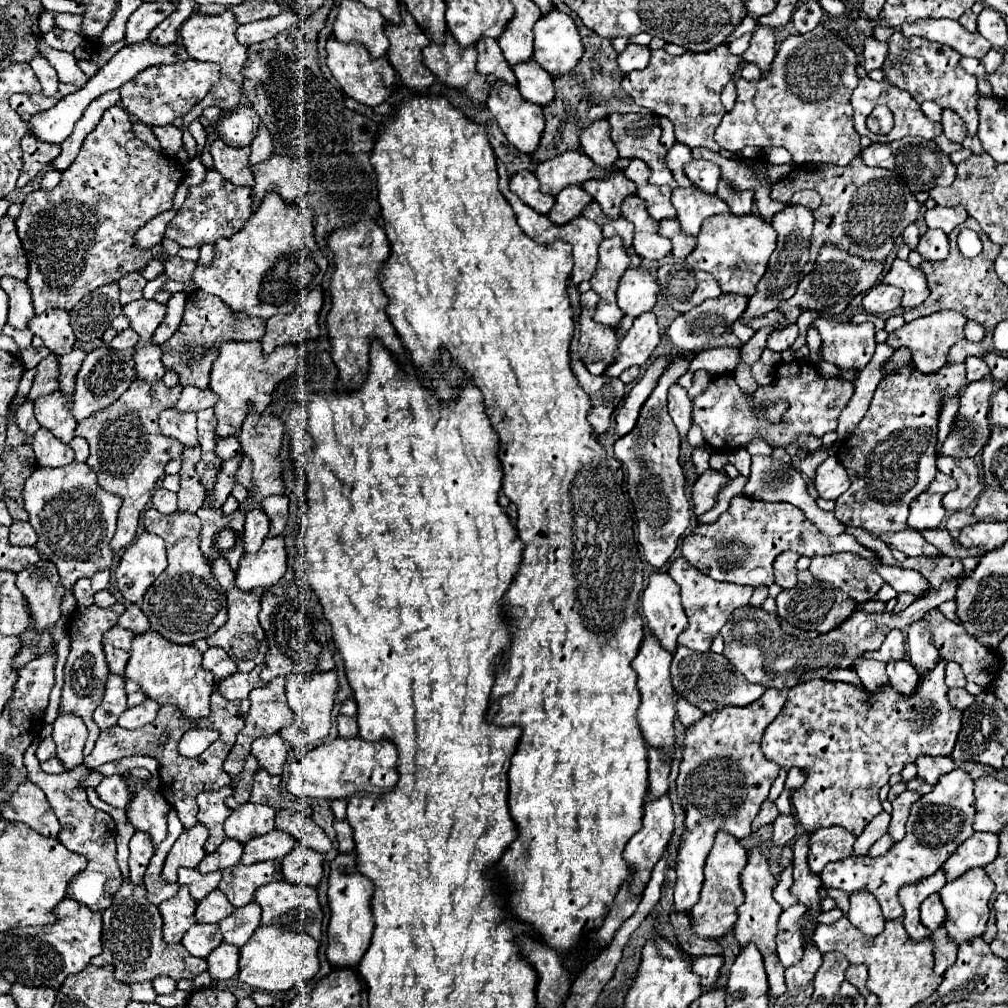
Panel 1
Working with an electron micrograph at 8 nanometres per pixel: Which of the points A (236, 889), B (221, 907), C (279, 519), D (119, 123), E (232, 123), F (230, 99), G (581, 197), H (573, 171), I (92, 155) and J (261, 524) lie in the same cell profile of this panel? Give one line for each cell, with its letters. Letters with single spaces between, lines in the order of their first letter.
A
B
C
D I
E
F
G
H
J

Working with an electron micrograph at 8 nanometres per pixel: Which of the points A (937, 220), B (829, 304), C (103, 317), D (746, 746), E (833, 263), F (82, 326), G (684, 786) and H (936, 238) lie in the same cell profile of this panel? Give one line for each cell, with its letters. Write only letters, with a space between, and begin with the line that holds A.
A
B E
C F
D G
H

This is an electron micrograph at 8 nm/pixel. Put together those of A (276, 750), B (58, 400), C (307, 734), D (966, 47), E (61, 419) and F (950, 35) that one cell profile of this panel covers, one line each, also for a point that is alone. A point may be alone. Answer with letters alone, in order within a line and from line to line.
A
B E
C
D F

